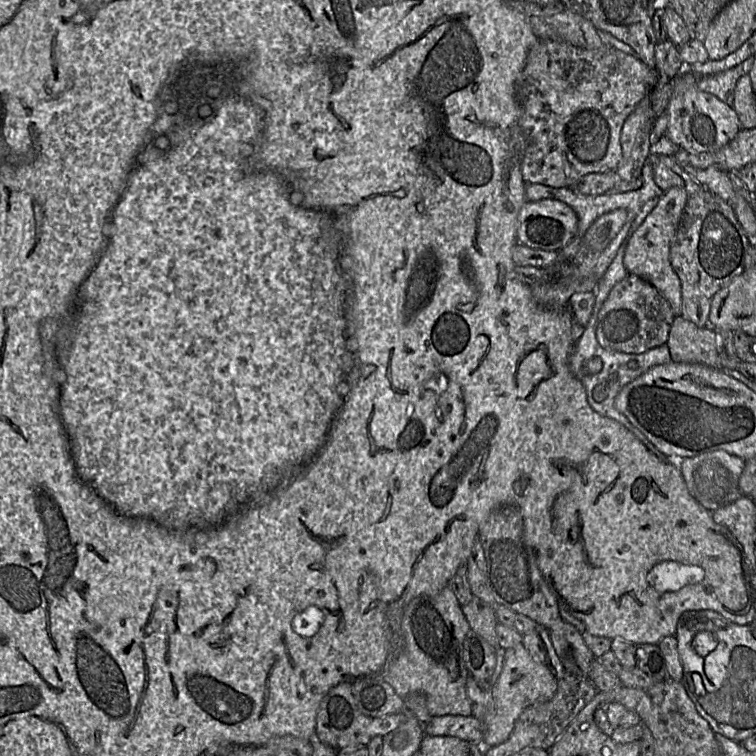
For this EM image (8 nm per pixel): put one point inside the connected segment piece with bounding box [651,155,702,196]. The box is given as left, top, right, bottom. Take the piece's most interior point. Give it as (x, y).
(668, 174)

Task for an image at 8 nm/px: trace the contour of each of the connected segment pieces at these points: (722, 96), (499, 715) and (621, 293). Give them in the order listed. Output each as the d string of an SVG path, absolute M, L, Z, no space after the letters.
M754 55L733 68L716 74L701 76L698 79L698 88L713 94L727 106L733 108L737 82L742 76L749 73L753 62Z
M522 643L505 652L505 660L498 681L491 687L491 703L483 720L484 747L497 746L507 740L520 714L529 706L553 697L558 678L546 662L534 659Z
M628 275L611 290L598 315L597 339L609 350L642 354L666 345L675 315L660 292L647 281Z

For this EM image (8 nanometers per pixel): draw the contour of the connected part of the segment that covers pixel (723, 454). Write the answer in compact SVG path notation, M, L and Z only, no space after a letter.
M716 450L683 458L680 470L691 496L705 509L714 512L731 504L743 495L739 487L739 480L745 465L744 459L731 455L724 450Z

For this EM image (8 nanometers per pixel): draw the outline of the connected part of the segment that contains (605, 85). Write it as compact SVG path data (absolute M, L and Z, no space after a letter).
M539 40L528 54L515 89L527 140L521 164L524 181L526 184L570 188L587 174L616 171L623 158L620 139L625 120L647 95L654 115L664 113L675 85L676 78L663 79L656 68L649 68L636 55L612 46L588 50L564 41Z

